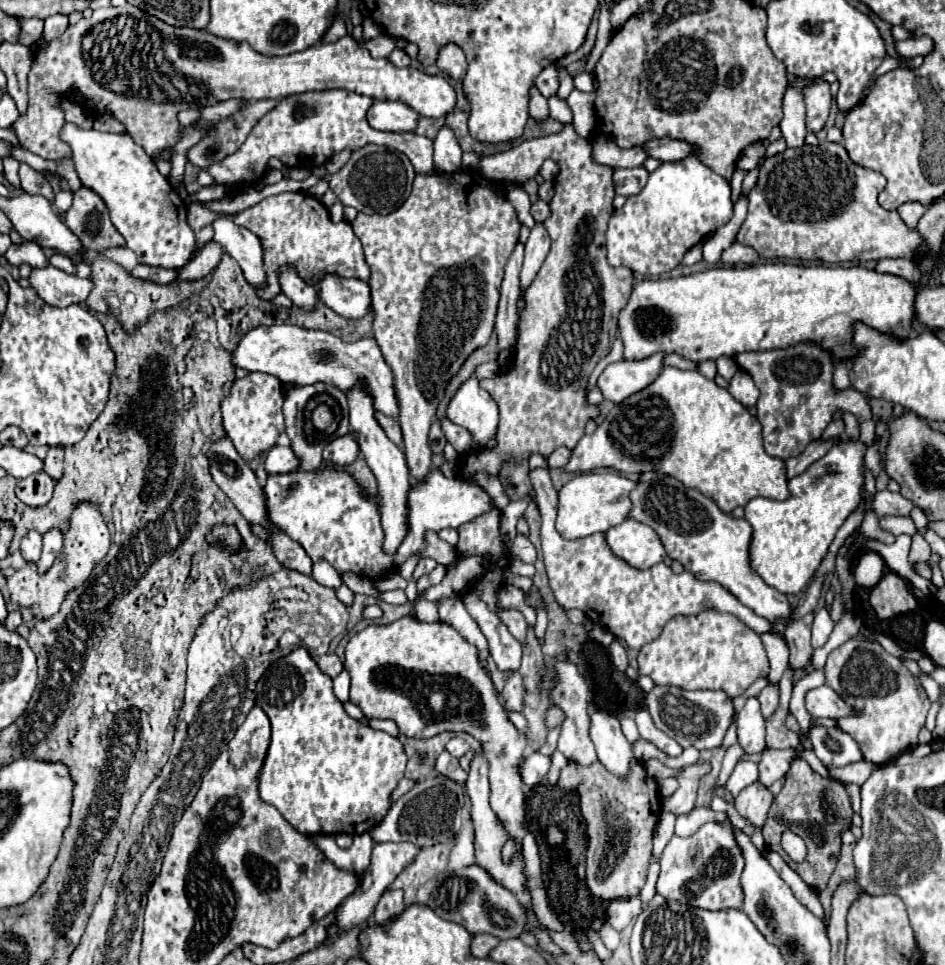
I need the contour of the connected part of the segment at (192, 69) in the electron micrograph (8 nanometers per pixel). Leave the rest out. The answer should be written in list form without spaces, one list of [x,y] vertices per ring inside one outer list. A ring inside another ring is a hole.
[[[122,6],[122,8],[100,8],[90,18],[82,18],[76,26],[70,26],[58,40],[52,40],[44,52],[36,56],[32,70],[28,74],[28,112],[18,118],[14,124],[14,132],[20,138],[22,146],[42,158],[58,160],[68,158],[70,150],[68,144],[60,140],[60,130],[64,126],[64,112],[58,108],[58,102],[64,100],[68,90],[76,88],[78,98],[86,110],[90,110],[92,118],[102,116],[102,112],[112,114],[126,126],[126,132],[140,144],[148,156],[156,156],[162,148],[174,146],[182,138],[180,124],[176,120],[180,110],[186,108],[202,108],[214,106],[216,102],[226,102],[230,98],[256,102],[256,100],[280,100],[290,94],[302,94],[308,90],[330,90],[330,88],[344,88],[374,100],[402,100],[406,106],[416,110],[420,116],[426,118],[440,118],[446,116],[456,106],[456,92],[442,76],[428,76],[416,68],[396,68],[388,58],[372,58],[368,50],[364,50],[356,40],[350,36],[340,38],[334,44],[316,44],[306,50],[288,54],[288,56],[264,56],[254,52],[246,42],[236,44],[218,36],[208,34],[206,30],[194,28],[178,28],[170,26],[156,16],[136,8],[136,6]],[[120,92],[142,92],[142,98],[122,96]]]

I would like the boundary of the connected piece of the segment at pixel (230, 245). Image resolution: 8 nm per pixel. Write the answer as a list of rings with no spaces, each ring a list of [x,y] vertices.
[[[216,218],[212,222],[214,242],[218,242],[242,268],[246,280],[252,286],[264,286],[266,272],[262,266],[262,246],[260,240],[242,226],[236,226],[230,218]]]

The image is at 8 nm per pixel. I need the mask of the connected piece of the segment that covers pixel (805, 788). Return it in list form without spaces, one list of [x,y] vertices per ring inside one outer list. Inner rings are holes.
[[[796,758],[786,774],[786,784],[782,788],[782,792],[774,798],[768,818],[762,826],[764,832],[764,840],[766,846],[770,850],[776,850],[786,862],[788,866],[816,892],[822,892],[836,868],[836,860],[840,856],[840,836],[844,830],[850,828],[850,816],[852,816],[852,804],[850,804],[850,796],[846,794],[844,786],[832,780],[822,778],[820,774],[816,774],[810,764],[806,760]],[[786,828],[794,834],[798,834],[808,848],[806,860],[804,862],[794,862],[780,844],[780,836],[782,832],[786,832]]]

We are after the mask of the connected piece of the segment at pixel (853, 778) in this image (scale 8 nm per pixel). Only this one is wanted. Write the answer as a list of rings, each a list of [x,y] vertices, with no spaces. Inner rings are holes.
[[[860,760],[852,766],[846,766],[846,768],[828,768],[828,770],[834,778],[838,778],[842,782],[854,782],[854,784],[862,786],[870,778],[872,770],[876,770],[876,764],[868,762],[868,760]]]

